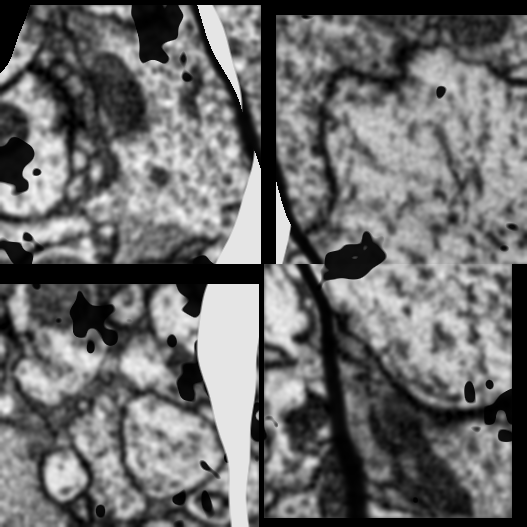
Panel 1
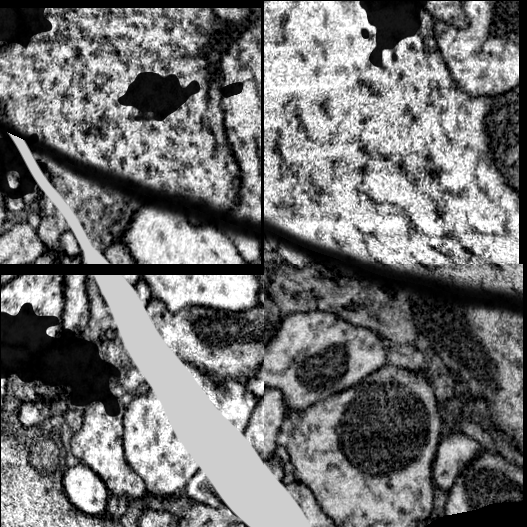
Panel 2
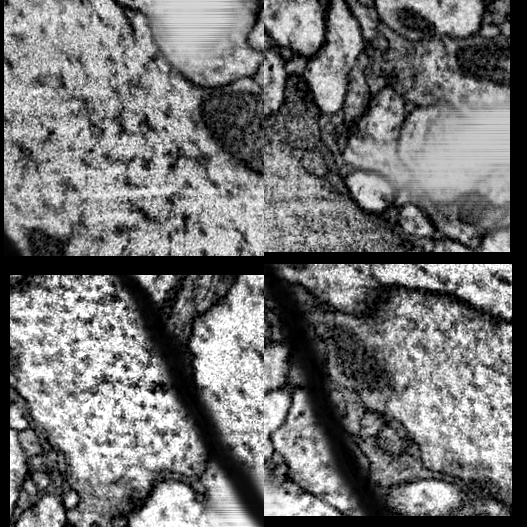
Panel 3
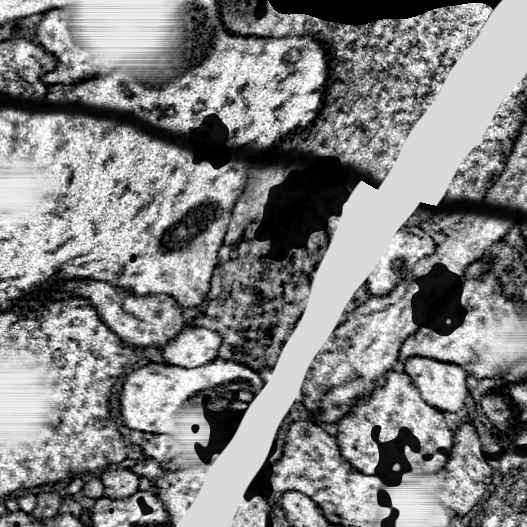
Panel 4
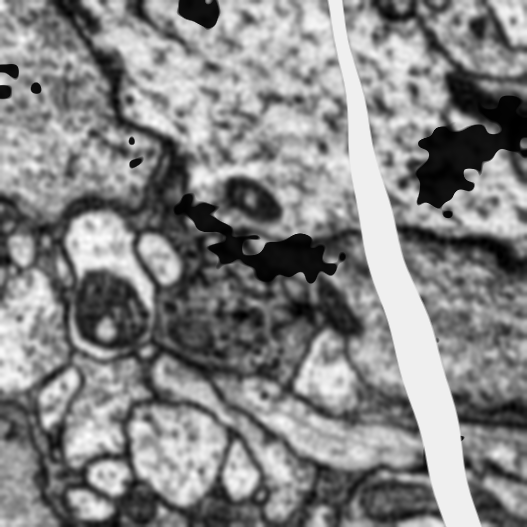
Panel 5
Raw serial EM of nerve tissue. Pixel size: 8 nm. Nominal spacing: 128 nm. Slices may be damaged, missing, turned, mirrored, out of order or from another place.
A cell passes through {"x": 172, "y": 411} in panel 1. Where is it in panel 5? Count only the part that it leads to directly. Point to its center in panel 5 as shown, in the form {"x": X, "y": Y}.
{"x": 178, "y": 449}

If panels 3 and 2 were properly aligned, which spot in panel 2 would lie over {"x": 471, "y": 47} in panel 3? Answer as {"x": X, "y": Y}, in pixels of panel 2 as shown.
{"x": 223, "y": 320}

